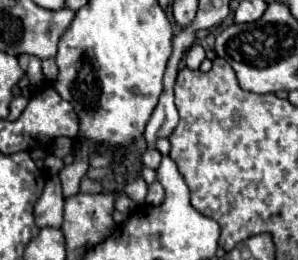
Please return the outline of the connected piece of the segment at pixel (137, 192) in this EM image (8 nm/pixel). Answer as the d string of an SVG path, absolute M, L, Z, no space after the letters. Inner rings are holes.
M136 178L132 184L128 184L126 188L122 188L122 192L128 194L128 196L130 196L132 200L136 200L138 204L144 202L144 198L146 198L146 190L148 190L148 186L146 186L144 178Z

